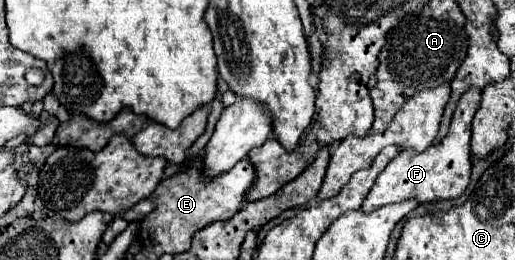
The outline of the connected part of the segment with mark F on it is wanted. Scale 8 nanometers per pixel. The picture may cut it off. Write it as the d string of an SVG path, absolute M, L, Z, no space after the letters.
M469 89L457 103L457 109L451 119L449 133L437 147L429 147L425 153L399 153L385 171L377 177L369 195L365 197L361 209L371 213L381 205L391 205L405 199L415 199L417 203L433 203L439 199L457 199L465 193L471 177L471 119L479 109L481 93L477 89Z

